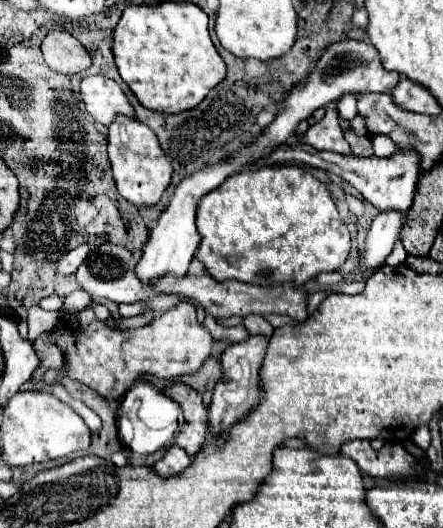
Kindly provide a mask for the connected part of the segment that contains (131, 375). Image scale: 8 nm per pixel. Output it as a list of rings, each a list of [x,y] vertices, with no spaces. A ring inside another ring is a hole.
[[[187,300],[157,316],[147,326],[127,330],[109,328],[105,322],[97,320],[91,306],[71,314],[63,312],[53,330],[53,342],[67,362],[65,374],[89,386],[105,400],[119,400],[141,376],[175,378],[193,374],[201,368],[213,348],[213,336],[197,322],[195,306]]]

